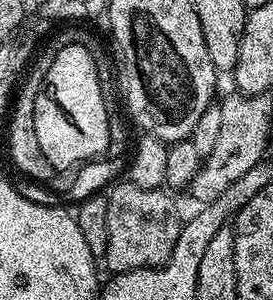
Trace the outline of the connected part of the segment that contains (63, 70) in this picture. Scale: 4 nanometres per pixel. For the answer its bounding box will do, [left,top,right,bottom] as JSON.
[36,44,109,170]

